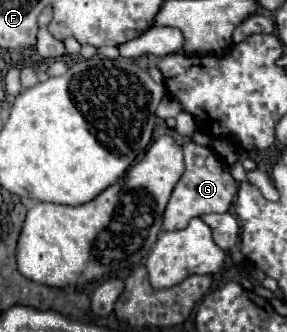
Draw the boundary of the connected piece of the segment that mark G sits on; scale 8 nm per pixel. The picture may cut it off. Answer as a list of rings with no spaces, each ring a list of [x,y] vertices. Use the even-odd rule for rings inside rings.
[[[194,142],[184,144],[184,162],[186,162],[186,170],[178,180],[178,184],[174,186],[174,192],[164,212],[164,224],[162,224],[164,230],[184,228],[190,218],[202,216],[206,212],[228,212],[238,192],[238,182],[232,178],[230,168],[208,146],[200,146]]]

